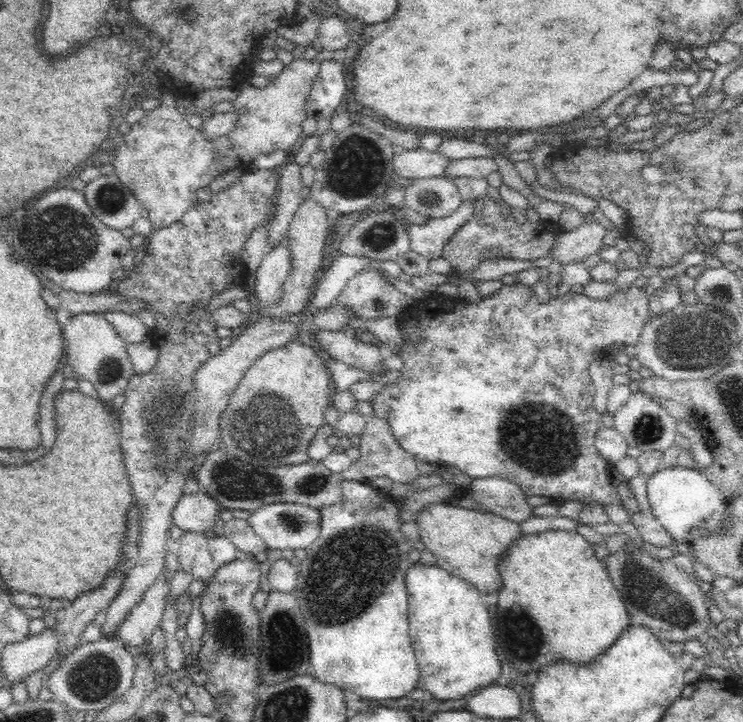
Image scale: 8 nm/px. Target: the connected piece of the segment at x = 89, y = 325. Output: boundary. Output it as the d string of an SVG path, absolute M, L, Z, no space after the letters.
M82 313L73 315L61 326L63 338L68 341L68 366L79 378L89 380L104 403L117 394L123 394L130 379L136 375L127 353L127 344L114 330L114 325L106 320L103 313Z

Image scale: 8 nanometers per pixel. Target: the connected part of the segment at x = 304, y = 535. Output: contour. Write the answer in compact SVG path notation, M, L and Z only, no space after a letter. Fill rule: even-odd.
M274 502L263 504L251 511L249 524L254 532L266 543L268 549L292 550L300 554L319 535L320 513L318 508L295 502Z

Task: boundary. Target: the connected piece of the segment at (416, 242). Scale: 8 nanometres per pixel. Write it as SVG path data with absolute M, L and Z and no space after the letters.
M474 199L460 204L450 216L429 219L424 224L407 223L411 251L421 254L428 261L441 258L444 246L473 214Z

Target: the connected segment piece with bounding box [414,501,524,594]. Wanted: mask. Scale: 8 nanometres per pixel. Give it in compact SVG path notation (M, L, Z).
M451 501L424 506L414 516L414 521L418 539L436 556L436 564L486 594L502 588L502 577L496 568L498 558L524 534L520 523L481 510L456 507Z

